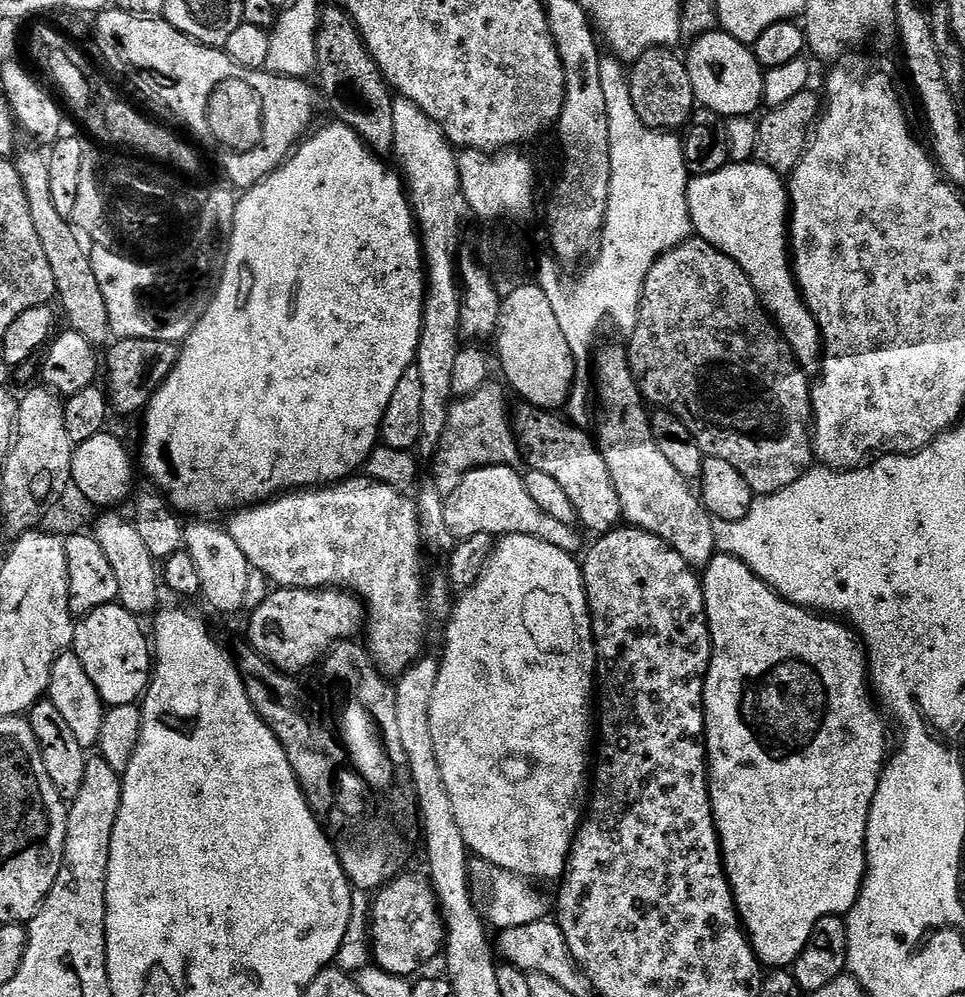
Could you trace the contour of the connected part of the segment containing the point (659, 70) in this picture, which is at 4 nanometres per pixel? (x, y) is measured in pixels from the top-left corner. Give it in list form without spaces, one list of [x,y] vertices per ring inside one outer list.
[[[671,47],[646,50],[631,65],[628,85],[630,98],[634,98],[634,110],[647,128],[680,130],[691,120],[697,107],[694,86],[690,82],[687,63],[675,56]]]

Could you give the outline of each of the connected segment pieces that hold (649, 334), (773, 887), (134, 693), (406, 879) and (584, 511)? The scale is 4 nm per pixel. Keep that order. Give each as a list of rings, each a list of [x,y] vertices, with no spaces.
[[[689,238],[676,248],[669,248],[664,255],[658,257],[650,274],[646,274],[638,310],[638,322],[636,328],[630,333],[629,340],[632,341],[627,341],[626,344],[628,361],[645,401],[649,405],[656,404],[652,406],[661,406],[663,409],[683,414],[687,419],[688,429],[694,434],[705,457],[713,456],[722,458],[722,462],[730,462],[730,466],[734,466],[738,470],[738,474],[742,474],[742,478],[746,478],[746,482],[757,497],[769,496],[771,492],[782,490],[809,471],[814,460],[812,451],[812,384],[809,373],[805,372],[796,361],[796,355],[790,350],[786,338],[776,327],[768,309],[758,298],[758,294],[754,290],[750,278],[742,270],[742,266],[738,266],[738,262],[731,260],[725,252],[720,252],[713,244],[708,244],[702,239]]]
[[[717,554],[712,557],[707,568],[702,572],[702,583],[704,585],[704,609],[708,619],[708,629],[712,635],[712,657],[708,663],[708,673],[704,679],[704,738],[708,750],[708,793],[712,803],[712,813],[716,823],[716,833],[720,835],[720,854],[724,858],[724,872],[728,876],[728,884],[732,887],[732,897],[736,899],[736,909],[740,911],[740,923],[744,925],[744,931],[756,956],[760,959],[761,965],[768,966],[788,966],[791,965],[802,954],[818,918],[823,916],[834,916],[837,914],[846,914],[856,904],[856,899],[860,893],[860,887],[864,884],[864,870],[868,867],[868,856],[864,852],[866,846],[866,830],[868,829],[868,815],[874,794],[878,790],[880,773],[883,772],[886,761],[890,756],[890,747],[888,748],[888,728],[884,725],[886,716],[878,707],[874,699],[874,693],[870,687],[868,678],[868,658],[866,649],[857,633],[853,631],[847,623],[841,622],[836,618],[825,618],[815,611],[802,608],[798,604],[791,604],[789,600],[777,594],[773,588],[768,587],[763,580],[752,573],[747,564],[743,564],[737,556],[731,554]]]
[[[118,602],[94,610],[76,624],[71,651],[76,653],[78,662],[82,662],[82,666],[86,666],[86,674],[90,674],[90,680],[94,682],[105,705],[117,708],[123,704],[136,704],[148,690],[150,673],[154,668],[154,656],[150,651],[149,637],[148,640],[144,637],[140,624],[141,621],[131,612],[126,611]]]
[[[401,874],[375,893],[371,910],[371,951],[377,965],[388,973],[411,977],[446,948],[446,923],[431,879]]]
[[[522,406],[524,408],[515,409],[514,412],[514,431],[516,439],[520,441],[521,453],[526,457],[527,463],[532,468],[542,470],[546,474],[550,474],[550,478],[558,481],[558,486],[562,486],[562,490],[566,490],[566,494],[570,498],[570,502],[574,502],[576,507],[576,520],[579,521],[585,529],[596,532],[592,534],[603,534],[612,531],[621,523],[622,513],[620,511],[620,499],[618,498],[618,490],[614,486],[614,478],[610,476],[610,466],[606,466],[606,458],[602,458],[597,441],[592,440],[580,428],[575,428],[571,419],[563,420],[560,414],[552,410],[543,408],[534,408],[531,406]]]

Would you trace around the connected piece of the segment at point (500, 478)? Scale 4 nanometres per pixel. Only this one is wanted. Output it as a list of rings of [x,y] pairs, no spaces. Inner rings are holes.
[[[491,464],[467,472],[445,499],[444,527],[449,533],[453,532],[456,538],[473,536],[479,532],[488,532],[492,537],[500,538],[505,534],[521,532],[573,554],[585,547],[584,540],[580,537],[581,529],[546,514],[546,510],[542,510],[542,506],[530,498],[523,475],[509,464]]]

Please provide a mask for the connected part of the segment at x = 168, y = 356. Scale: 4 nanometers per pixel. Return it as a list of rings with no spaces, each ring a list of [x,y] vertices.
[[[146,338],[116,340],[108,350],[106,391],[111,407],[115,411],[117,408],[124,416],[130,415],[131,412],[140,414],[147,409],[148,403],[152,401],[152,395],[159,390],[164,379],[174,370],[176,360],[180,356],[180,348],[175,343]]]

